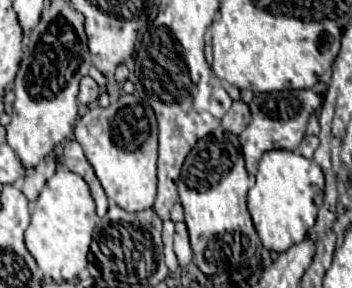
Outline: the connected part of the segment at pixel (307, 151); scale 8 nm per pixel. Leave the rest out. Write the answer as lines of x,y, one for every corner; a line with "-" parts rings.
306,135
306,137
302,139
300,147
298,147
298,153
300,153
302,157
306,157
306,159
312,159
316,147
318,147
318,137
316,137
316,135

